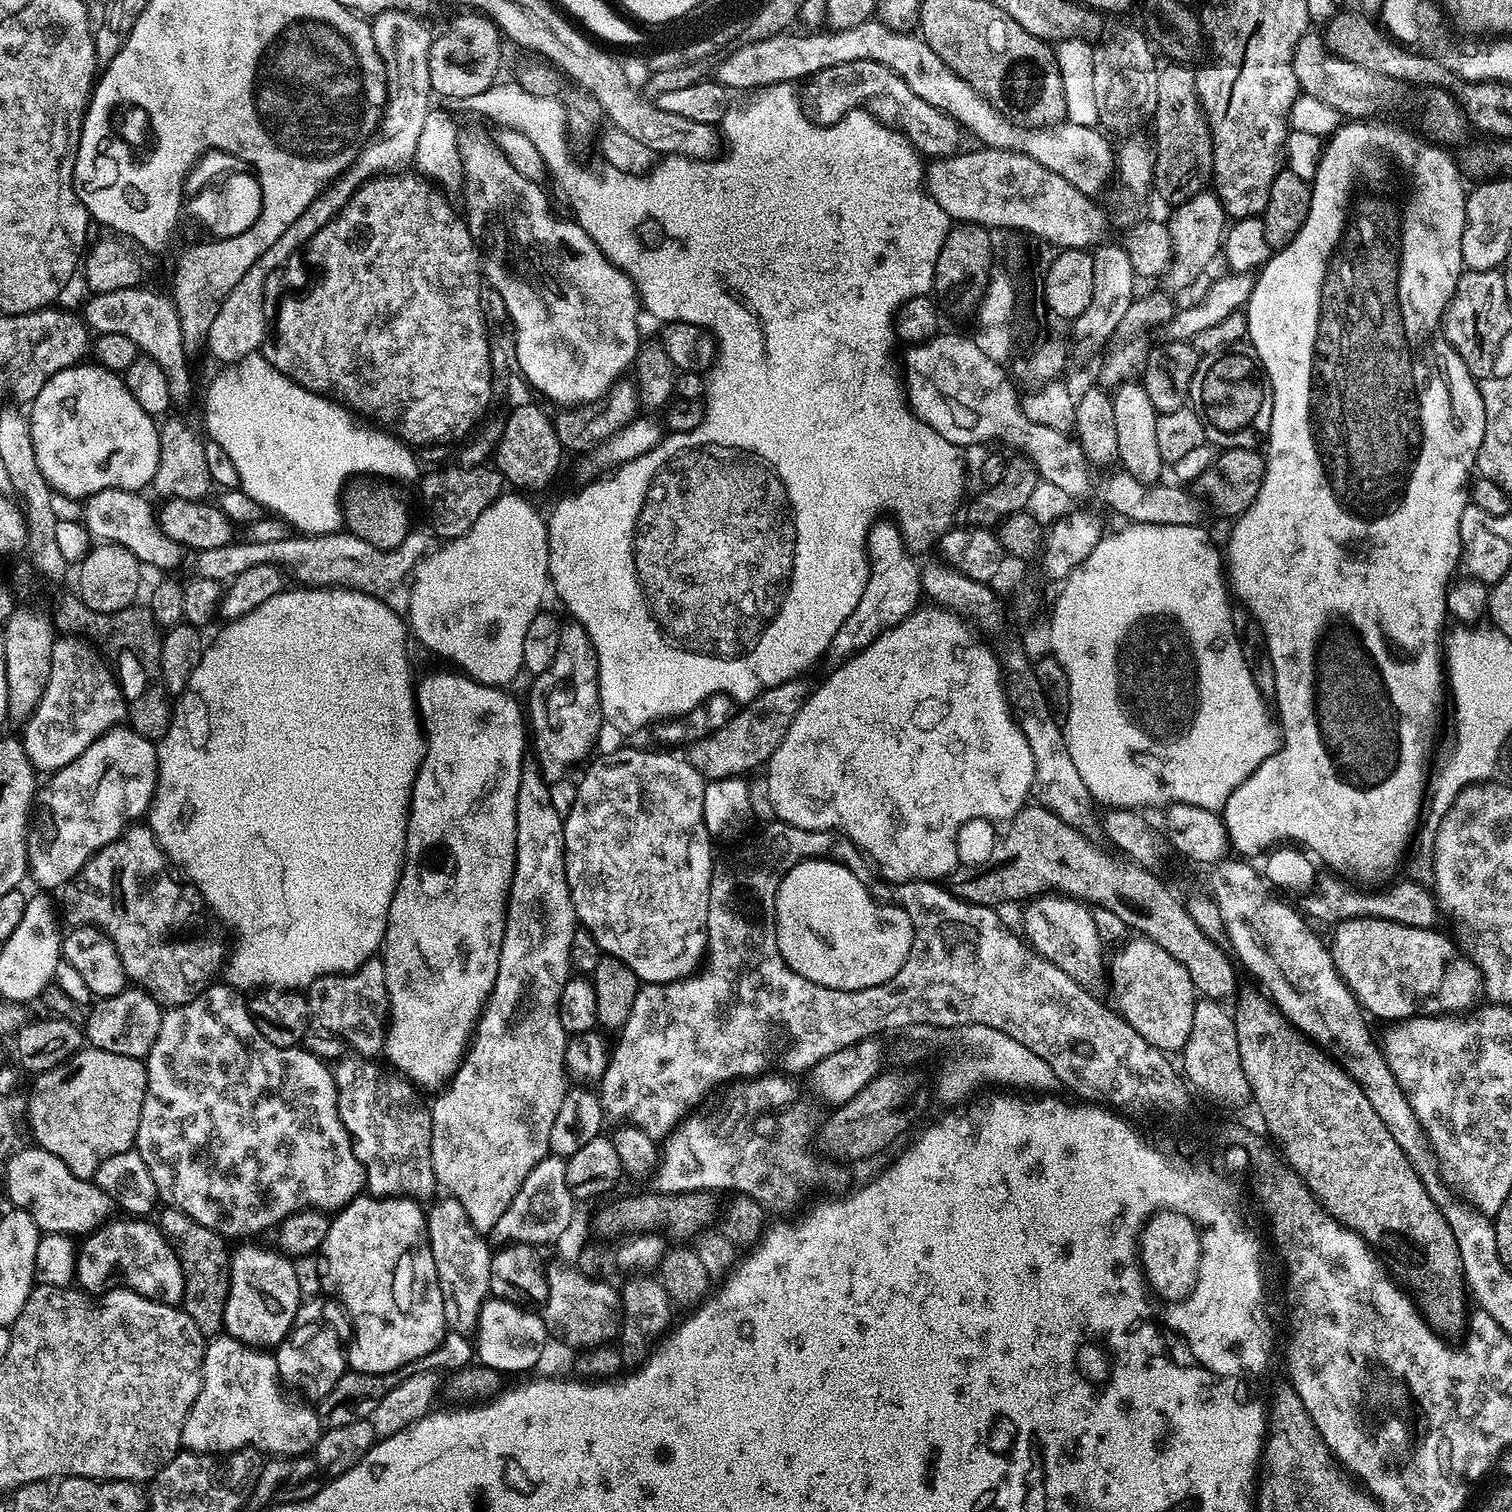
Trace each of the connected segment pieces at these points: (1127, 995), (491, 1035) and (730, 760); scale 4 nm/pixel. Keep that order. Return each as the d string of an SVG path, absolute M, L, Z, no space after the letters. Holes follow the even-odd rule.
M1148 937L1129 940L1108 962L1111 1005L1146 1042L1163 1052L1180 1052L1190 1036L1198 999L1193 979L1185 967Z
M568 920L568 930L564 926L566 936L558 956L556 948L548 946L550 950L554 950L554 954L546 956L544 962L538 960L538 964L544 966L514 966L514 946L508 952L500 952L500 957L506 958L508 962L498 964L502 966L502 974L512 974L496 976L492 993L484 1003L484 1010L474 1025L470 1043L456 1072L439 1093L441 1096L430 1104L432 1165L436 1183L441 1189L445 1188L443 1191L447 1195L462 1202L462 1210L466 1210L469 1222L481 1234L488 1234L507 1208L517 1203L516 1195L519 1194L520 1187L527 1182L528 1175L543 1162L544 1155L549 1155L550 1132L570 1089L568 1068L564 1064L569 1034L559 1021L559 998L563 986L570 979L569 958L573 952L572 943L577 929L578 921ZM538 978L540 990L552 992L552 996L520 996L524 992L536 992Z
M794 679L780 683L778 687L768 688L760 696L757 710L741 709L740 713L720 727L711 738L702 738L691 743L689 752L686 752L689 763L699 769L705 779L711 781L741 776L740 774L759 765L765 765L785 735L789 719L795 716L806 698L805 689L800 689L800 683L799 679Z

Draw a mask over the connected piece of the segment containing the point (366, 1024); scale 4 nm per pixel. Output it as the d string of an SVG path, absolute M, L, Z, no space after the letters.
M373 958L362 962L353 972L341 972L335 976L317 976L314 983L306 989L308 998L308 1018L313 1033L325 1032L328 1036L337 1036L349 1044L353 1053L376 1058L383 1053L384 1040L388 1036L388 987L383 959Z

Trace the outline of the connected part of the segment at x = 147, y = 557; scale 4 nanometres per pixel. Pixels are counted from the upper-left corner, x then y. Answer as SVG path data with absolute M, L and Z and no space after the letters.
M107 488L87 497L83 504L82 520L91 535L97 541L125 547L141 565L149 564L152 568L176 568L180 564L180 559L186 555L185 549L173 538L168 538L160 529L157 513L154 508L152 510L151 502L139 491Z

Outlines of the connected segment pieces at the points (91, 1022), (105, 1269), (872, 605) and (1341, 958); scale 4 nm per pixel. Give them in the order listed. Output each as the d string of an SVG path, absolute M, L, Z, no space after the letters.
M128 986L113 997L97 999L86 1016L86 1040L91 1047L110 1050L112 1056L147 1057L160 1029L161 1001L139 986Z
M144 1218L123 1219L113 1219L79 1241L75 1283L89 1294L129 1288L131 1292L157 1300L159 1304L179 1305L184 1298L184 1282L175 1250L155 1223L147 1224L148 1220Z
M880 518L869 530L867 557L869 574L862 598L832 640L831 655L839 658L847 658L870 646L870 642L877 640L887 628L893 628L906 619L921 603L920 564L909 552L903 534L891 519Z
M1373 916L1335 925L1336 937L1330 940L1333 962L1365 1013L1399 1022L1417 1015L1420 1004L1424 1004L1423 1015L1434 1016L1460 1014L1477 1003L1484 986L1479 965L1460 953L1450 937L1436 931L1435 927L1415 928Z

